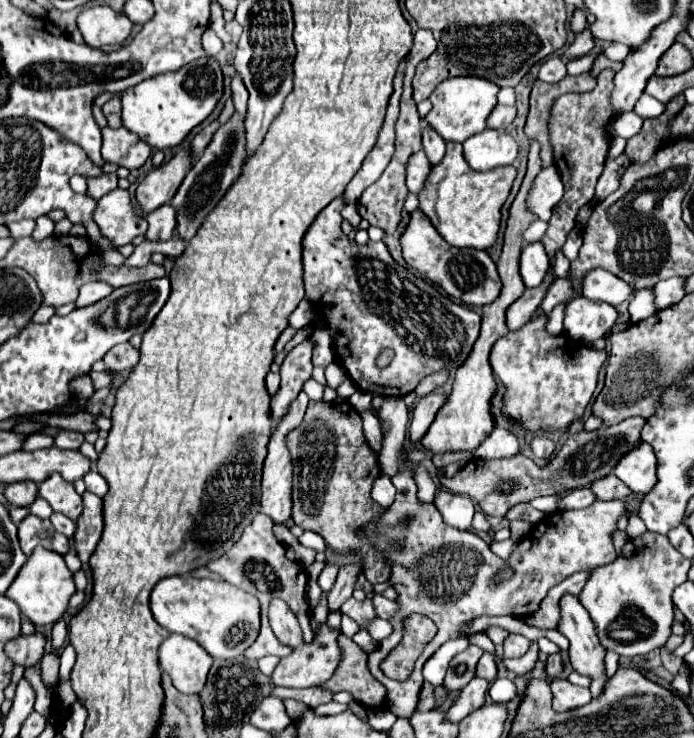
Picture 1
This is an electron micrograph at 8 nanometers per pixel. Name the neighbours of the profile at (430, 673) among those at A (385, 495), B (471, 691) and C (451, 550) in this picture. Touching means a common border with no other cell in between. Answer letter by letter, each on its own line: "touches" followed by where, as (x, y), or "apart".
A: apart
B: apart
C: touches (434, 653)

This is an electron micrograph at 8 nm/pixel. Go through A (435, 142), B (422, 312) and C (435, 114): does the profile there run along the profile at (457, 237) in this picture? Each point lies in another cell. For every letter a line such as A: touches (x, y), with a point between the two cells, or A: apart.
A: touches (443, 156)
B: apart
C: touches (454, 142)

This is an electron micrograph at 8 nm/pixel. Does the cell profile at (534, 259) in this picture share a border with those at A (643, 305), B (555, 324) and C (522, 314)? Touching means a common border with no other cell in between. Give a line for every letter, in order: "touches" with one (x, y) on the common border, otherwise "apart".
A: apart
B: apart
C: touches (540, 283)

